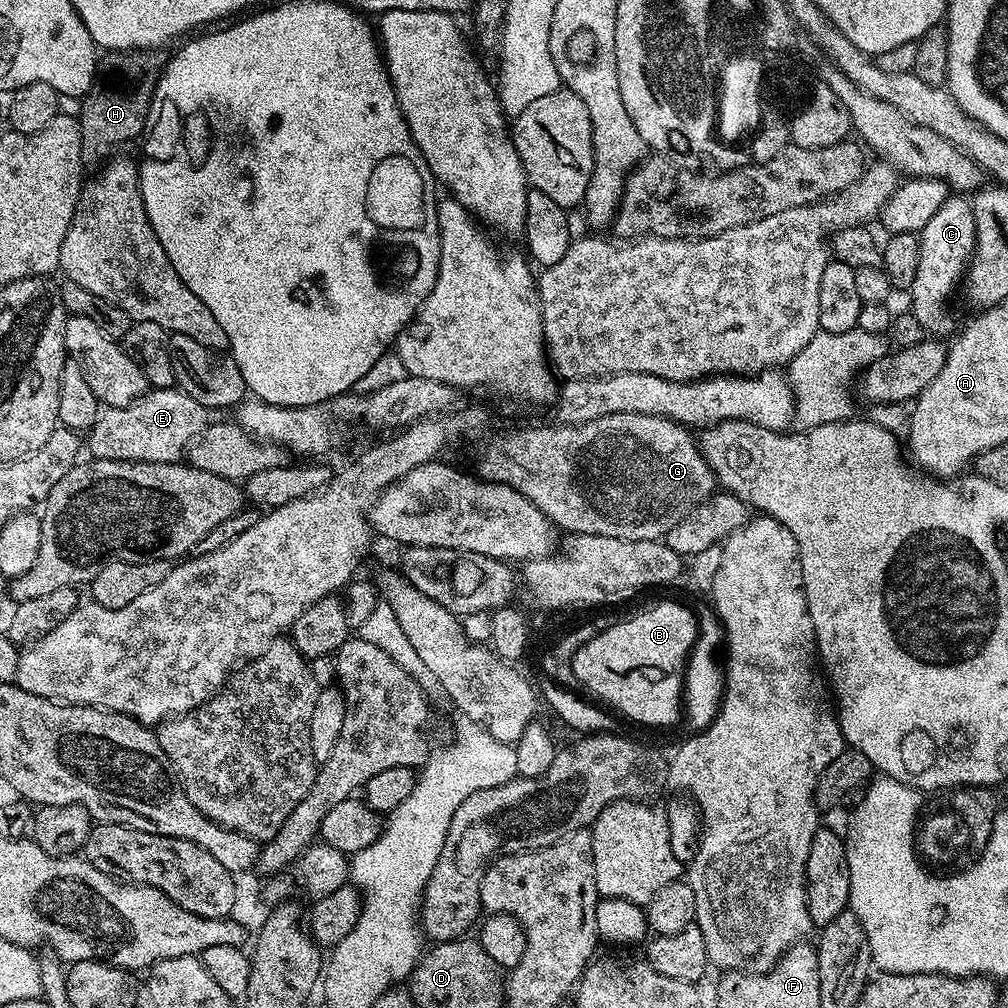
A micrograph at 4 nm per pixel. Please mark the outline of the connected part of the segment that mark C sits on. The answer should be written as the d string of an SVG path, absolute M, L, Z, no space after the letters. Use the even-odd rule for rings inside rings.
M950 194L946 202L942 202L934 213L934 218L926 222L926 226L918 233L920 250L918 252L918 275L910 289L912 304L910 310L918 322L922 322L925 333L936 338L947 337L947 332L955 333L956 324L948 313L947 300L952 291L957 291L958 285L964 279L976 245L976 227L972 213L972 201L964 194Z

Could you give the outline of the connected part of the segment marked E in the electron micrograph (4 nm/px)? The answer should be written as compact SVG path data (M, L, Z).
M179 388L149 390L126 408L105 407L87 433L86 448L97 460L125 460L131 464L174 464L210 423L209 409Z

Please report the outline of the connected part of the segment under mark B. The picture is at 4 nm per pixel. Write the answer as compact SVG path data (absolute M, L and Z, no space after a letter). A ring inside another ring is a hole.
M664 600L661 604L656 604L653 608L648 608L645 612L640 612L637 616L632 616L629 620L620 620L617 624L601 627L600 632L574 654L574 674L576 675L577 685L588 692L593 692L597 696L597 701L603 702L609 709L621 712L624 716L629 716L636 724L653 724L656 728L664 728L667 724L672 724L675 720L679 721L682 716L682 693L684 691L684 669L688 662L688 657L692 651L692 645L696 642L696 633L698 631L698 621L694 615L693 609L687 608L684 604L675 604L672 600Z

